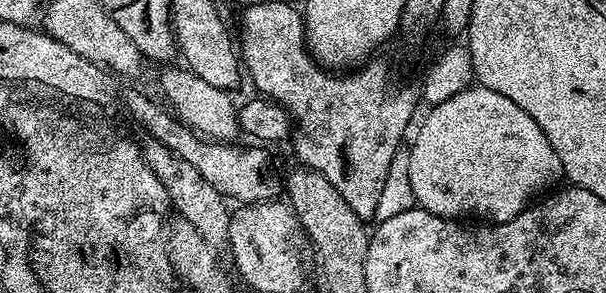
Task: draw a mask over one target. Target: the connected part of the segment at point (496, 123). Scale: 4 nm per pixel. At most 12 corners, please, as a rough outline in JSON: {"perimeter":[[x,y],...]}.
{"perimeter":[[475,84],[429,111],[417,208],[516,219],[563,180],[528,111]]}

